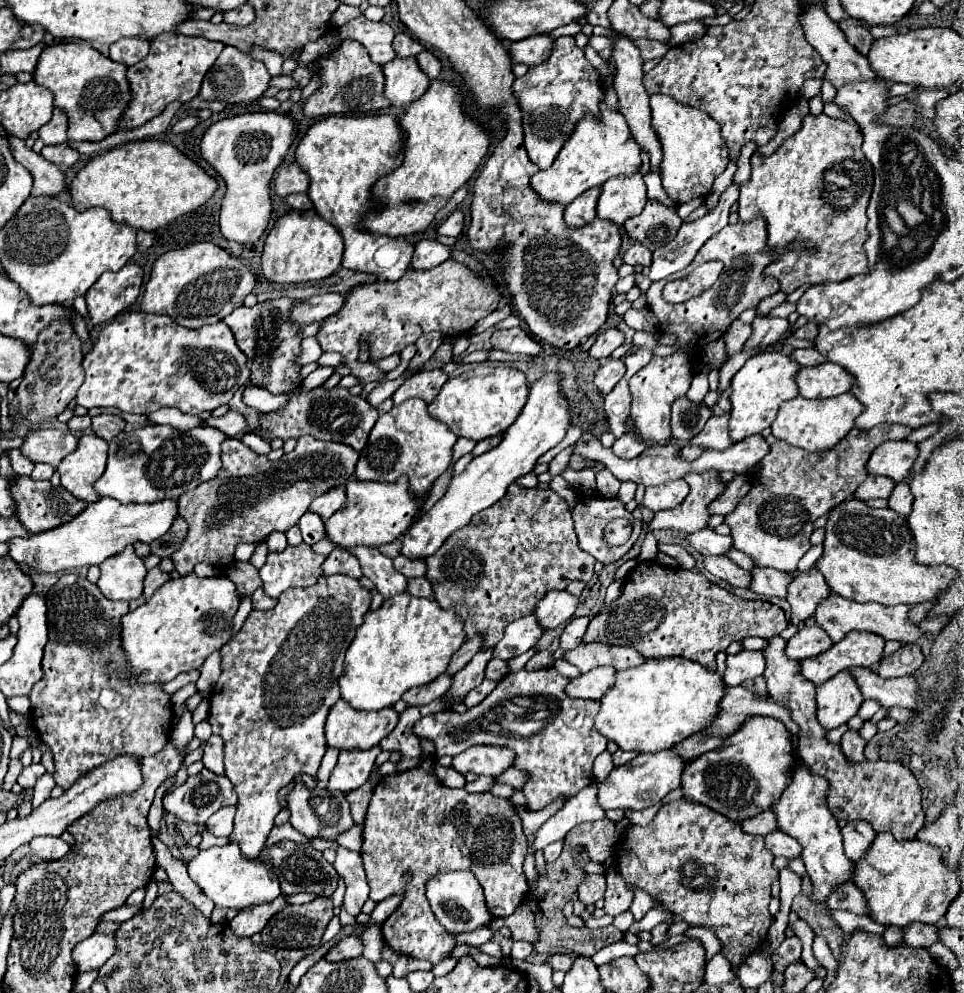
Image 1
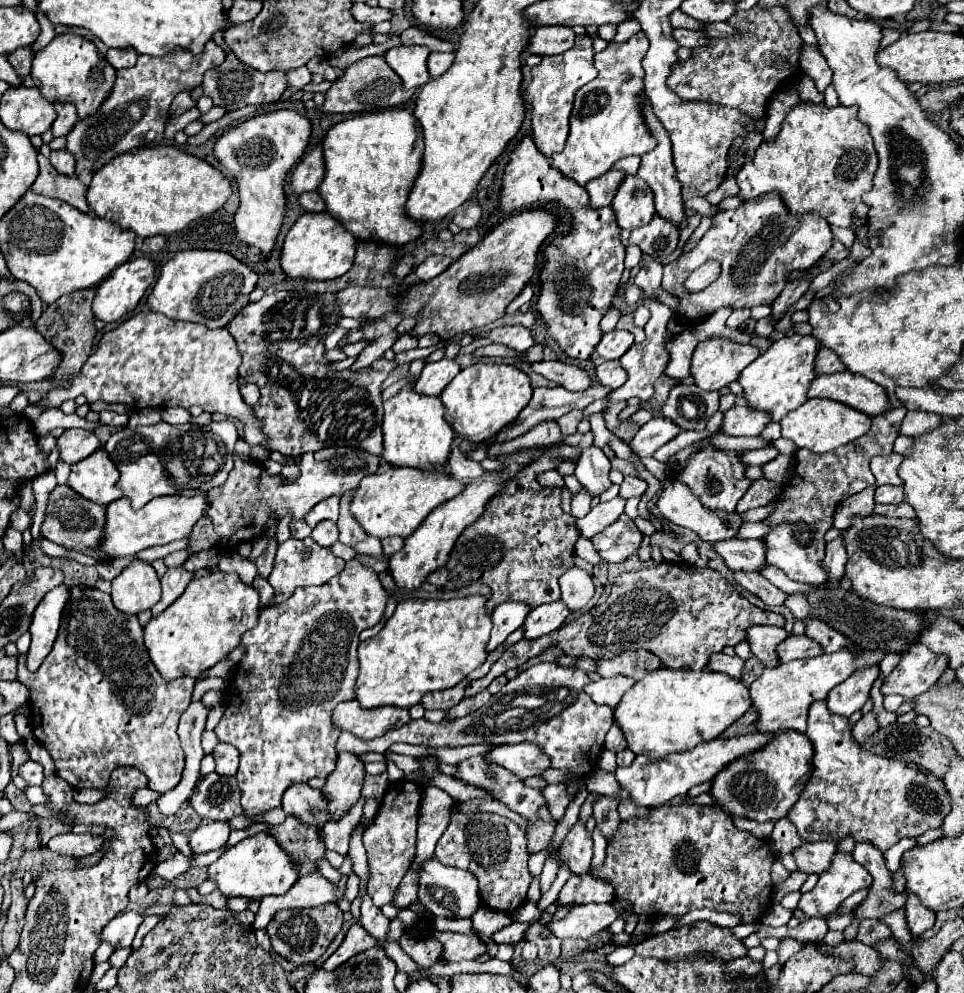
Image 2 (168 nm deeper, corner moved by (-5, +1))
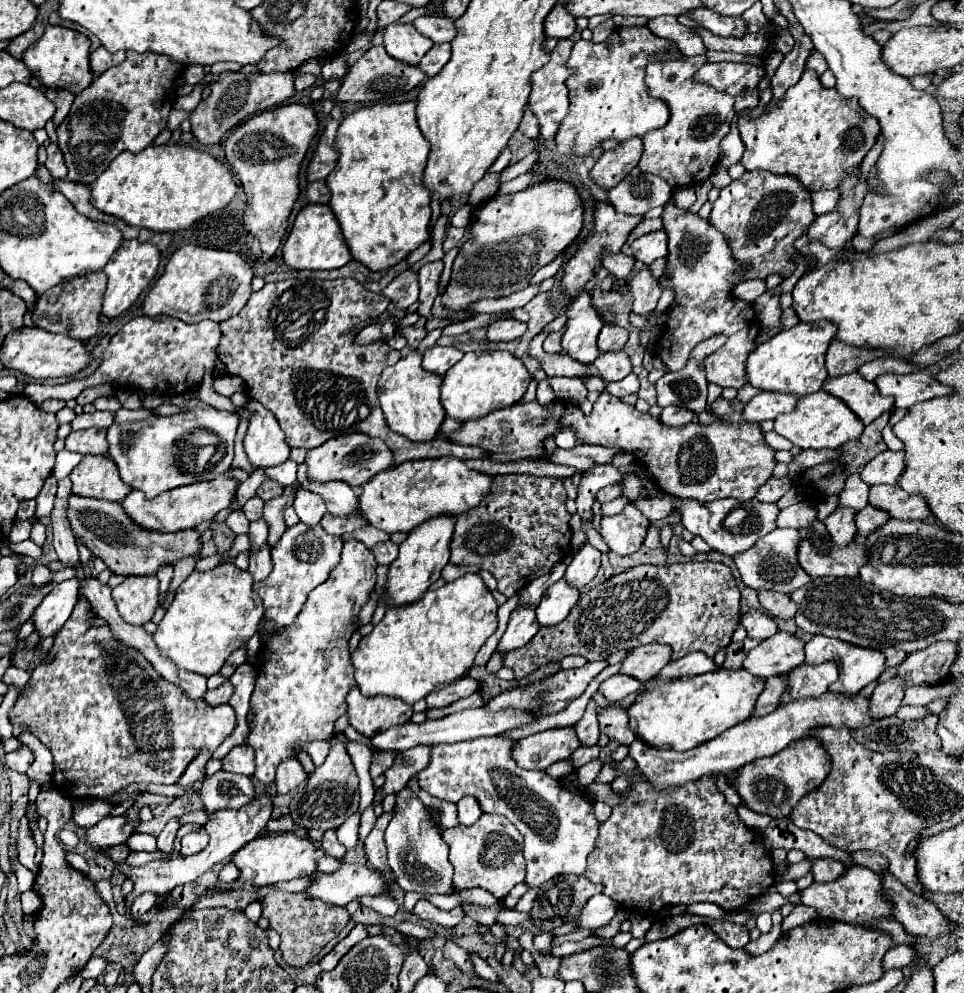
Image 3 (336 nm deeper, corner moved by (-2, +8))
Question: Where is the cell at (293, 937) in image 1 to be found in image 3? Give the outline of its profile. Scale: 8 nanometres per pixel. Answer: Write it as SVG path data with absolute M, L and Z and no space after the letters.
M275 889L263 897L261 907L263 907L263 917L267 917L271 923L271 929L275 929L281 935L281 947L279 949L283 953L283 959L291 967L303 967L303 965L311 963L317 957L317 953L333 937L337 937L339 931L351 919L345 907L321 903L321 899L309 899L309 895L305 895L305 891L289 893L289 891Z

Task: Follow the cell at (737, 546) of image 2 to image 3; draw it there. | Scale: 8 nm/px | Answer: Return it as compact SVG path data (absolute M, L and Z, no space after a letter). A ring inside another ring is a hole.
M775 529L769 535L761 537L749 551L739 553L733 557L741 579L747 587L755 589L755 591L779 591L785 595L791 595L795 589L803 587L805 583L809 583L809 575L801 569L801 565L797 563L797 543L799 541L799 531L797 529ZM767 559L767 565L763 565Z

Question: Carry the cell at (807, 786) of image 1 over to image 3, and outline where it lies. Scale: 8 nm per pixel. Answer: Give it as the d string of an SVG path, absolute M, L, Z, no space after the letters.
M849 867L841 879L835 883L813 883L801 891L801 903L817 911L819 917L829 917L835 921L867 925L875 919L893 919L893 907L883 895L883 879L867 867Z

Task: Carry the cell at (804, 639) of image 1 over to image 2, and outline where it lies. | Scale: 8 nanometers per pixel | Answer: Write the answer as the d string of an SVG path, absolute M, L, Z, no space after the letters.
M806 634L802 636L788 636L780 646L778 646L778 658L780 662L792 662L796 658L814 658L814 656L820 656L824 654L822 646L808 638Z

